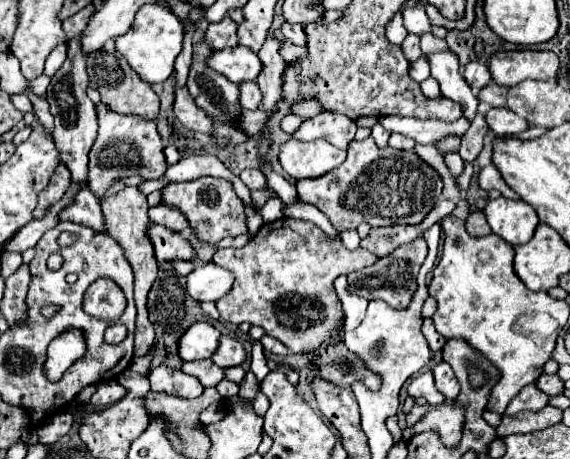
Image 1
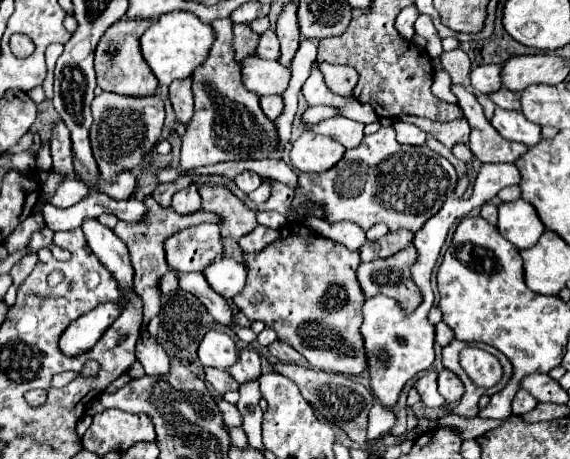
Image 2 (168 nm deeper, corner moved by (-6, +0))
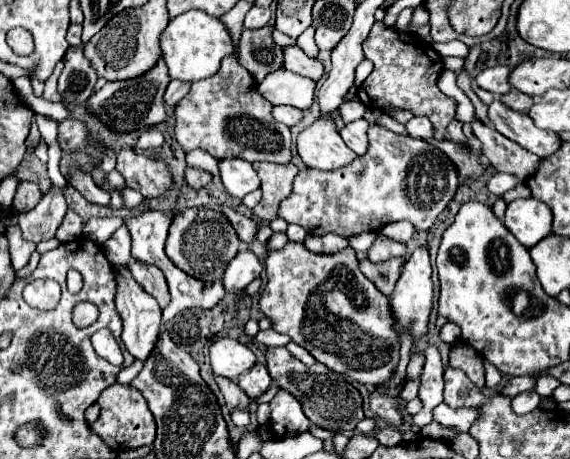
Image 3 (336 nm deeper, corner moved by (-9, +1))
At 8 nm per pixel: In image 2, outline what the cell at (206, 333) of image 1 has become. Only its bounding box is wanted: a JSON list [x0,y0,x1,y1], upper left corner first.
[198,330,238,370]

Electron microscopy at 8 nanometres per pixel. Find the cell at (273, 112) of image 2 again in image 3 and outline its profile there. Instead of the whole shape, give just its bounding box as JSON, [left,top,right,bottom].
[273,105,303,127]

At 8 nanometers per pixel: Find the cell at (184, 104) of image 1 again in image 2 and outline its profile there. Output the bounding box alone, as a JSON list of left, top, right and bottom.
[170,78,194,124]

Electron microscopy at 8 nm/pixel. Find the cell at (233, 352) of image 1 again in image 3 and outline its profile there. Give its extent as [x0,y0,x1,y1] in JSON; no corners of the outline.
[237,363,271,399]

